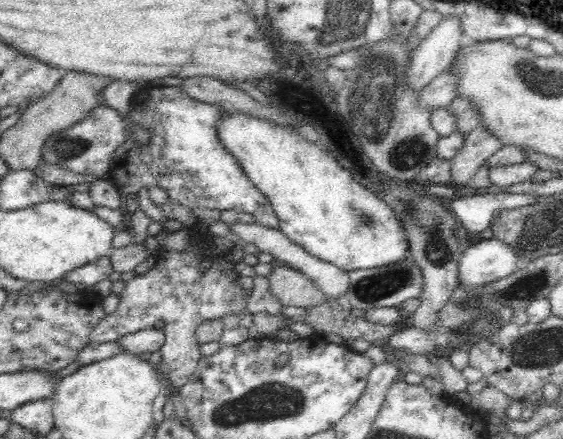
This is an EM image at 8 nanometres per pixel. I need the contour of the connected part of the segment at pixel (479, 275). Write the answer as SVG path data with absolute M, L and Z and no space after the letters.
M496 237L482 239L461 253L458 282L466 288L491 283L518 269L519 263L512 246Z

